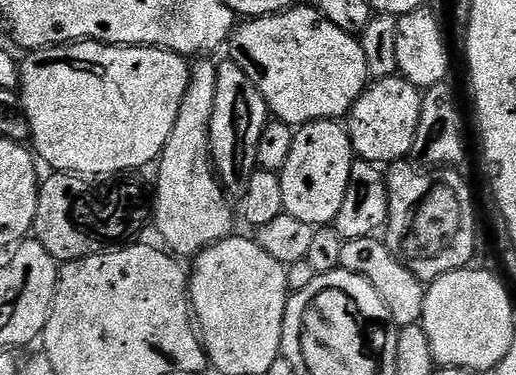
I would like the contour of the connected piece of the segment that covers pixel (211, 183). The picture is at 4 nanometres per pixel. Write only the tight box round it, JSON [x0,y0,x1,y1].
[152,58,236,258]

